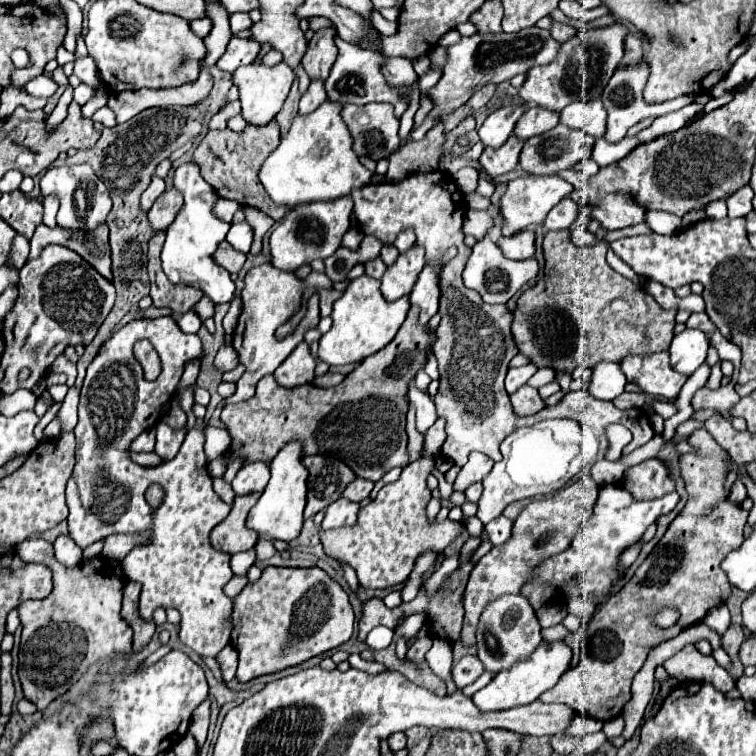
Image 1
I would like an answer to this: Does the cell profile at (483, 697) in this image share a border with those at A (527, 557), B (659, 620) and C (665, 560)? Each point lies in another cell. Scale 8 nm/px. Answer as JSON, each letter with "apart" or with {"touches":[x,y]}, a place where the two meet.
{"A":"apart","B":"apart","C":{"touches":[555,684]}}

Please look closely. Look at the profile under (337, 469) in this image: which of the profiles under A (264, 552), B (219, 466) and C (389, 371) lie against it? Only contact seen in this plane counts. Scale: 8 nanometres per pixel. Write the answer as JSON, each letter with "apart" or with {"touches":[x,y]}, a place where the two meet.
{"A":"apart","B":"apart","C":{"touches":[334,458]}}

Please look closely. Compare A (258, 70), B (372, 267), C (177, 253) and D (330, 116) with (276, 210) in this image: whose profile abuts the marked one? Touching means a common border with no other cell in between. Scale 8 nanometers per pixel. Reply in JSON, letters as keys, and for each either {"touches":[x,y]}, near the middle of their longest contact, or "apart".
{"A":{"touches":[260,125]},"B":"apart","C":{"touches":[204,179]},"D":{"touches":[261,182]}}

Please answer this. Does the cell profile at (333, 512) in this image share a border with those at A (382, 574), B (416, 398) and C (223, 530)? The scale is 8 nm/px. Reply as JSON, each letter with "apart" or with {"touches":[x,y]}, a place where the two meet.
{"A":{"touches":[344,526]},"B":"apart","C":"apart"}

